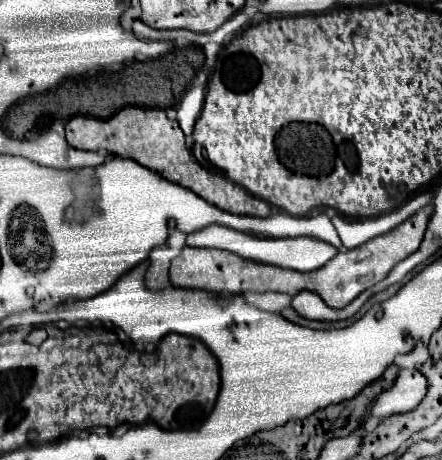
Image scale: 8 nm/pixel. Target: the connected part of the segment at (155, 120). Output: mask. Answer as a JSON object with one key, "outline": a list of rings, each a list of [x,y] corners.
{"outline":[[[127,106],[127,108],[119,110],[115,116],[111,116],[109,120],[99,120],[99,118],[89,118],[89,116],[73,116],[65,124],[65,136],[73,148],[107,150],[109,154],[115,154],[121,158],[131,158],[149,170],[159,172],[163,178],[193,190],[197,196],[215,204],[221,210],[227,210],[233,214],[249,214],[249,216],[269,216],[269,212],[271,212],[271,206],[265,200],[251,196],[239,184],[233,184],[231,180],[201,168],[197,164],[197,160],[193,160],[193,154],[187,148],[187,142],[185,142],[179,122],[169,120],[165,116],[165,110]]]}

